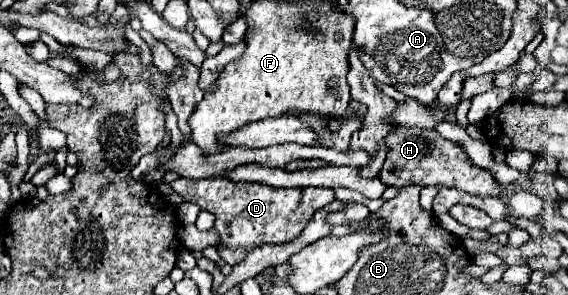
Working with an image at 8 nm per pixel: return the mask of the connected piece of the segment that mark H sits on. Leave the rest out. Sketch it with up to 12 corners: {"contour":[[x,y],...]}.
{"contour":[[396,126],[380,170],[386,186],[510,190],[436,130]]}

